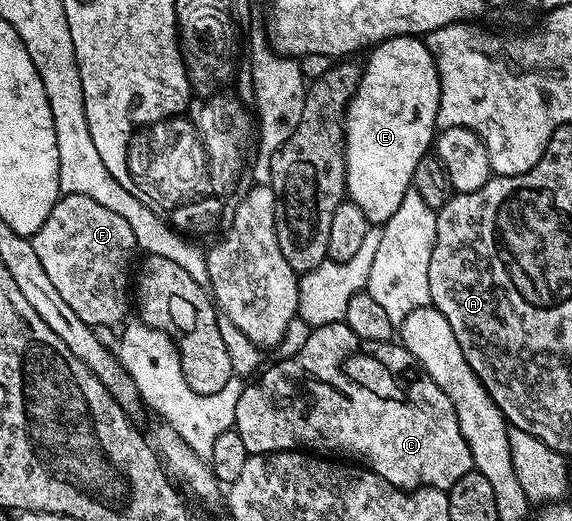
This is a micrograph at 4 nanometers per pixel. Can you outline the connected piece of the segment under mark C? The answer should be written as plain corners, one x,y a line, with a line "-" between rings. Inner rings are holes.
345,322
331,323
311,328
306,345
303,345
302,349
293,356
281,358
277,362
261,377
260,383
249,382
238,397
234,430
242,437
249,455
275,455
278,451
301,450
305,453
311,451
323,453
328,457
347,457
367,467
369,471
378,473
378,477
390,481
390,485
399,487
401,491
417,491
420,487
433,487
439,491
448,492
454,485
454,481
458,481
458,477
466,477
466,473
473,470
472,454
466,445
466,439
462,437
462,431
458,429
458,417
454,413
454,405
450,397
446,397
446,393
442,393
442,389
434,385
432,378
420,370
416,359
399,342
362,340
349,329

